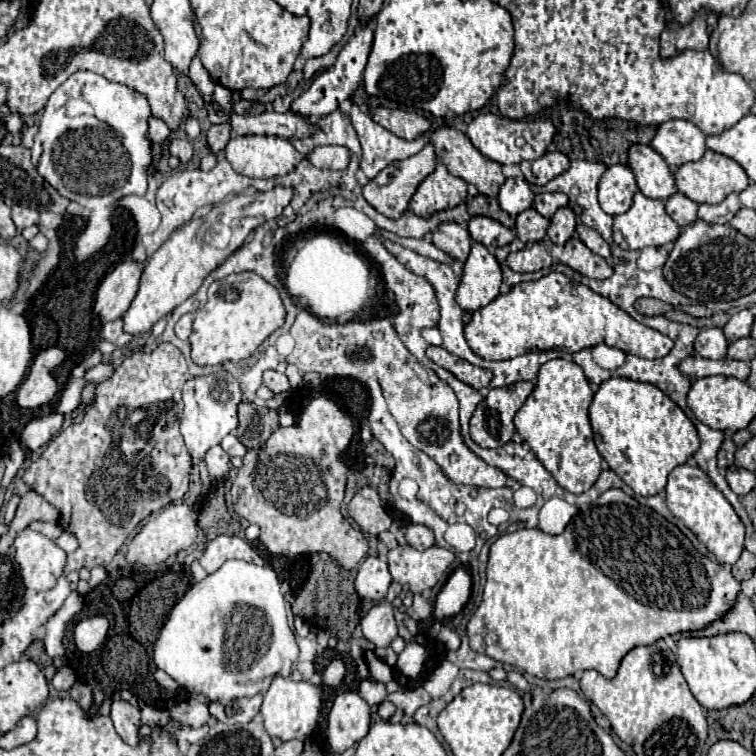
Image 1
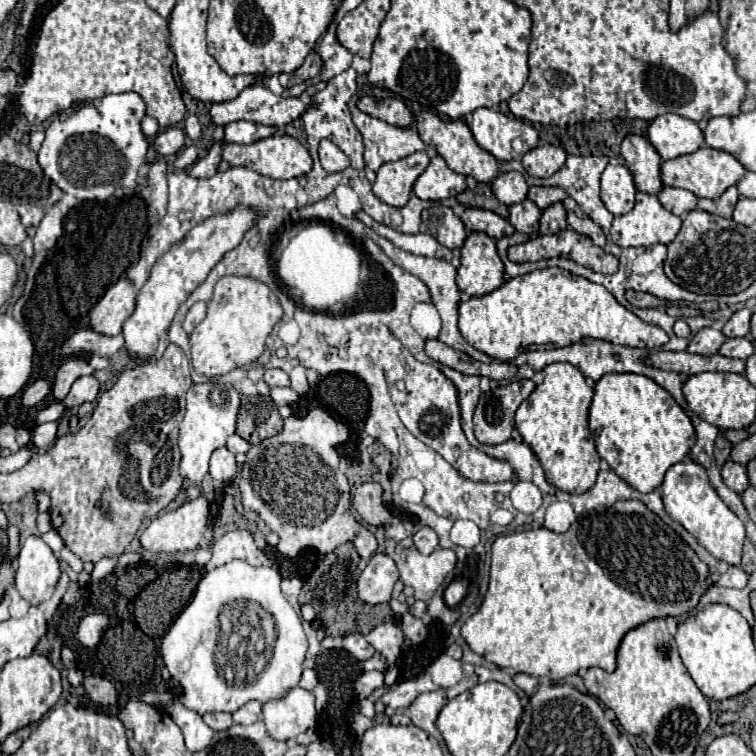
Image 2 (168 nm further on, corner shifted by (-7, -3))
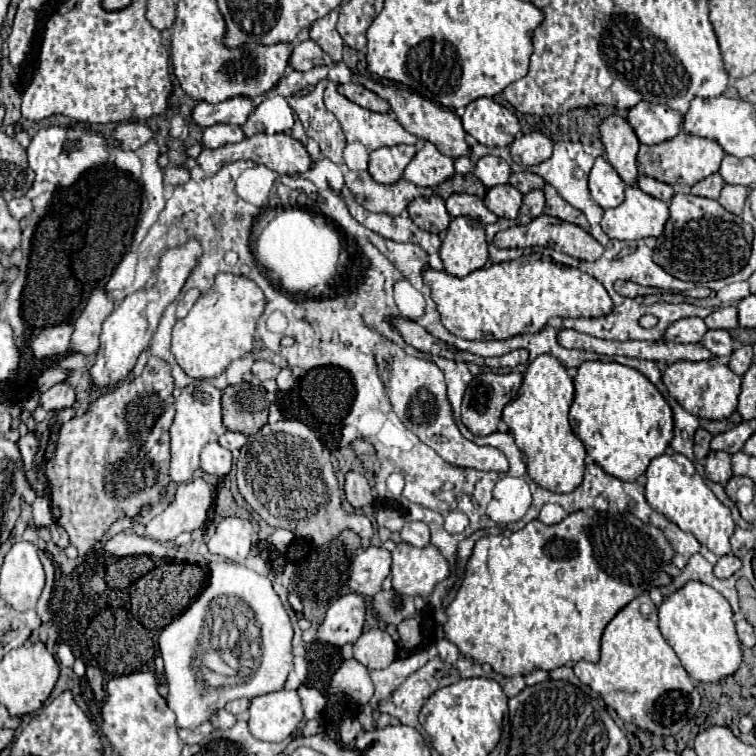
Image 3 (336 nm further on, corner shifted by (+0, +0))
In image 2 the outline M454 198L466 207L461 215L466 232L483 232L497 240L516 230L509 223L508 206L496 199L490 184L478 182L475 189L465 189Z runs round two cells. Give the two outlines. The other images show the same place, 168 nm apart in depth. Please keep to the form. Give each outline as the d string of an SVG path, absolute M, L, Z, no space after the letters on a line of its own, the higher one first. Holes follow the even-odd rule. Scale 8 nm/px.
M478 182L475 189L465 189L454 197L463 207L482 207L501 217L508 218L508 206L500 203L488 183Z
M482 207L465 208L461 221L463 221L466 232L483 232L494 240L501 239L505 235L512 235L516 230L509 223L508 218L501 217Z

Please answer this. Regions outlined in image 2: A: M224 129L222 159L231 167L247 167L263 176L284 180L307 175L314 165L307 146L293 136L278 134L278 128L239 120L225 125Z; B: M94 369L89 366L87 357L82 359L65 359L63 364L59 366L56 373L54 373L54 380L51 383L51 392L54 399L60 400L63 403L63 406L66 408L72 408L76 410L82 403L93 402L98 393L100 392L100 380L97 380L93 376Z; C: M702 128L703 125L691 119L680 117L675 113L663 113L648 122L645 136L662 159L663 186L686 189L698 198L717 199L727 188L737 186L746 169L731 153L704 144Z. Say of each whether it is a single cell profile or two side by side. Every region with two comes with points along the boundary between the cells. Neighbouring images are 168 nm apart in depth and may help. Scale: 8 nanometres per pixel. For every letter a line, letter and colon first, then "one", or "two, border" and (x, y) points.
A: two, border (277, 134), (271, 134), (246, 144), (234, 142), (223, 144)
B: two, border (92, 376), (90, 374), (79, 376), (69, 387), (62, 400)
C: two, border (703, 144), (691, 152), (662, 160)

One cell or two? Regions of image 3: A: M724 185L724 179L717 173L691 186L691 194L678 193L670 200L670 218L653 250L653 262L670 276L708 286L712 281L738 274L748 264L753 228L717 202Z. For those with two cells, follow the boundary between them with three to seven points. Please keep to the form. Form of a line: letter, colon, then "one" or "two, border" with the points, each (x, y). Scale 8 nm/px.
A: two, border (691, 193), (704, 197), (716, 201)

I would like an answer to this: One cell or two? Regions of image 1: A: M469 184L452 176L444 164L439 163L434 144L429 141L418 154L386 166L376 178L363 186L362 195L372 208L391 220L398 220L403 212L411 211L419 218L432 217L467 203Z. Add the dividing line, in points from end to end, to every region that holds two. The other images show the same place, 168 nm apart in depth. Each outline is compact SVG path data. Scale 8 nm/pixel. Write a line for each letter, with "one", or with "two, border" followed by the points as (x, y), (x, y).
A: two, border (438, 162), (435, 168), (417, 186), (409, 200), (409, 210)

